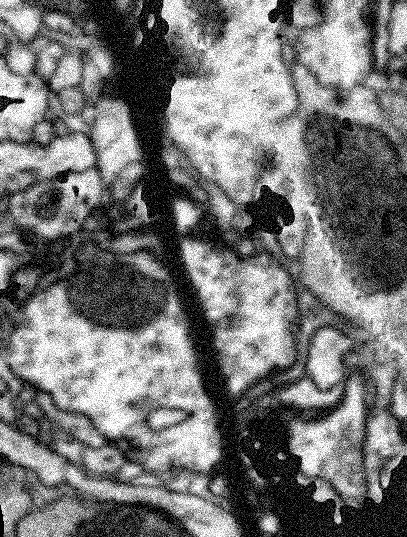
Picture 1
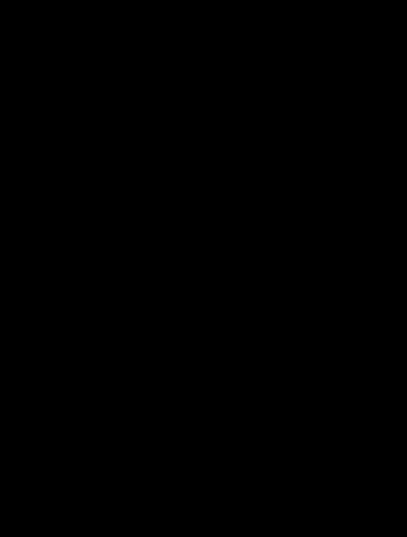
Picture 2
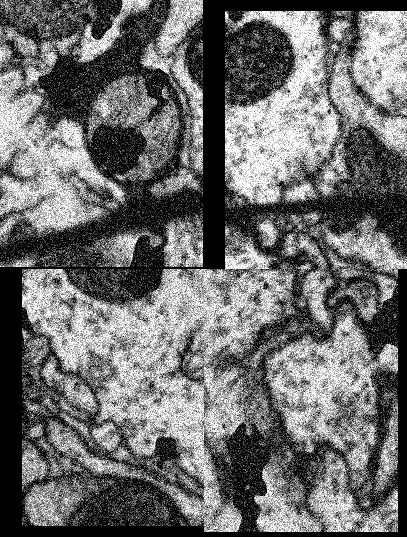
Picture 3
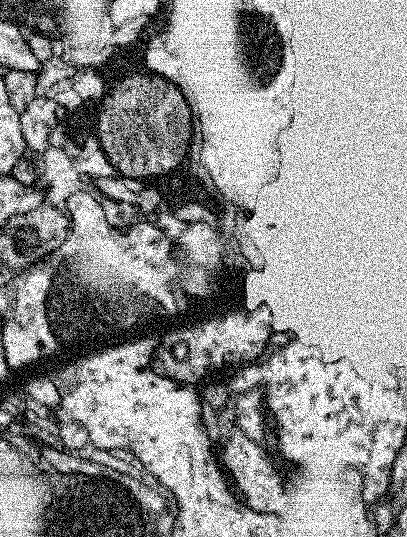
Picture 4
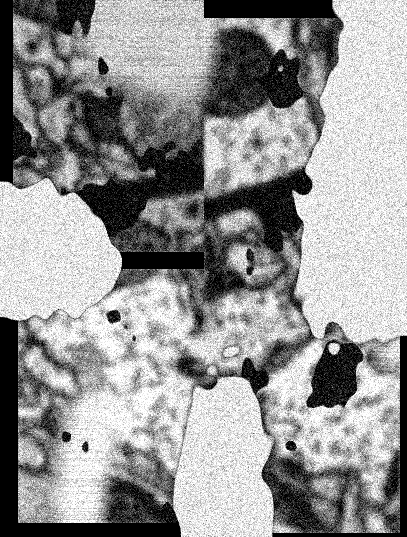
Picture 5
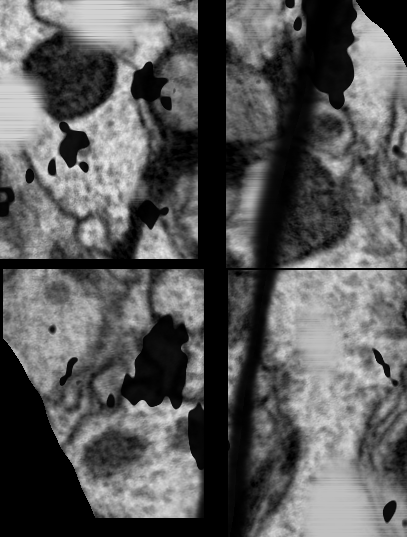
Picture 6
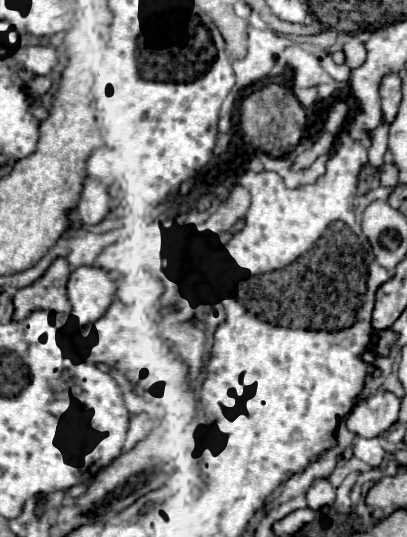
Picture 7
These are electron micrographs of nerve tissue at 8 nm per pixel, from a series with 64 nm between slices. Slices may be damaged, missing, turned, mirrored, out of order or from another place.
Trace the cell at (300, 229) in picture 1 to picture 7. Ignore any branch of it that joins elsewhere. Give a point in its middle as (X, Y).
(93, 208)

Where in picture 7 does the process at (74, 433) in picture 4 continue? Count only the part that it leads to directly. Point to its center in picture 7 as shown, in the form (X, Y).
(320, 493)

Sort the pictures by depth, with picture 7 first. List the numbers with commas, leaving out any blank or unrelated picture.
7, 6, 5, 4, 3, 1

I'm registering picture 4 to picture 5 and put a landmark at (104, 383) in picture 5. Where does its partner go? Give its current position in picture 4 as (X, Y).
(82, 386)

